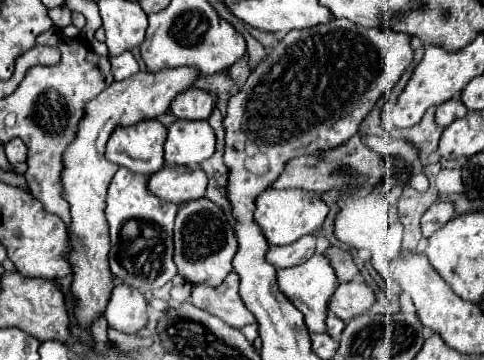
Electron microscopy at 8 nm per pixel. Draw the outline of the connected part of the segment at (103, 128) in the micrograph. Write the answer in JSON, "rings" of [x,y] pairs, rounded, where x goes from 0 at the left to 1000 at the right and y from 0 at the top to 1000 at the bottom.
{"rings":[[[345,189],[341,200],[324,200],[316,211],[312,200],[283,200],[271,217],[258,217],[250,228],[233,228],[221,239],[200,272],[180,283],[176,317],[163,333],[159,378],[155,389],[134,411],[130,422],[130,550],[143,561],[147,589],[147,622],[138,628],[138,661],[143,661],[143,700],[134,706],[134,722],[147,733],[151,750],[151,783],[147,783],[147,822],[151,822],[151,872],[159,889],[159,906],[176,922],[188,922],[188,900],[213,878],[217,850],[229,828],[238,767],[225,750],[225,628],[217,611],[217,522],[225,517],[225,500],[242,478],[238,456],[225,456],[213,439],[213,411],[246,350],[271,350],[291,333],[324,328],[329,317],[341,317],[349,306],[353,278],[386,250],[407,211],[390,200],[390,189]]]}

